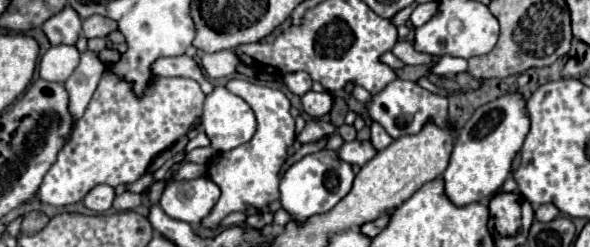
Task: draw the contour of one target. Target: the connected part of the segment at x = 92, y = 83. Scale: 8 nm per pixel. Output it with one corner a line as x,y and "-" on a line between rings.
84,51
80,53
80,63
74,69
74,73
70,75
70,79
64,83
70,103
68,103
68,113
72,117
72,129
76,127
76,123
80,121
80,117
84,115
102,75
106,71
106,65
102,63
100,55
96,51

